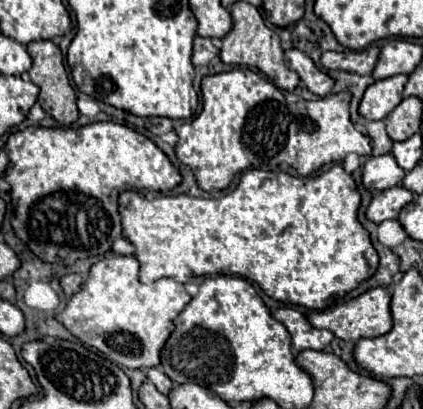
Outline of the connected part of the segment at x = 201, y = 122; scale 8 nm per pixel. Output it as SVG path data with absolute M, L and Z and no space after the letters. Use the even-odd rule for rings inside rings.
M238 68L238 70L206 76L202 80L204 108L202 108L200 116L196 116L190 124L176 126L176 136L178 136L176 158L194 172L196 182L202 190L212 192L212 190L224 190L232 182L236 172L244 172L248 168L274 170L276 166L286 162L292 168L296 168L296 172L300 176L308 176L324 164L344 160L344 156L350 152L370 156L370 150L372 150L370 140L352 128L350 110L348 110L350 98L352 96L348 92L338 92L338 94L330 94L330 96L324 96L318 100L294 102L294 104L290 104L290 110L288 110L284 92L280 92L268 78L264 78L262 74L258 74L254 70ZM226 162L230 162L228 164L230 172L226 172L226 168L222 168L222 164L226 164Z

